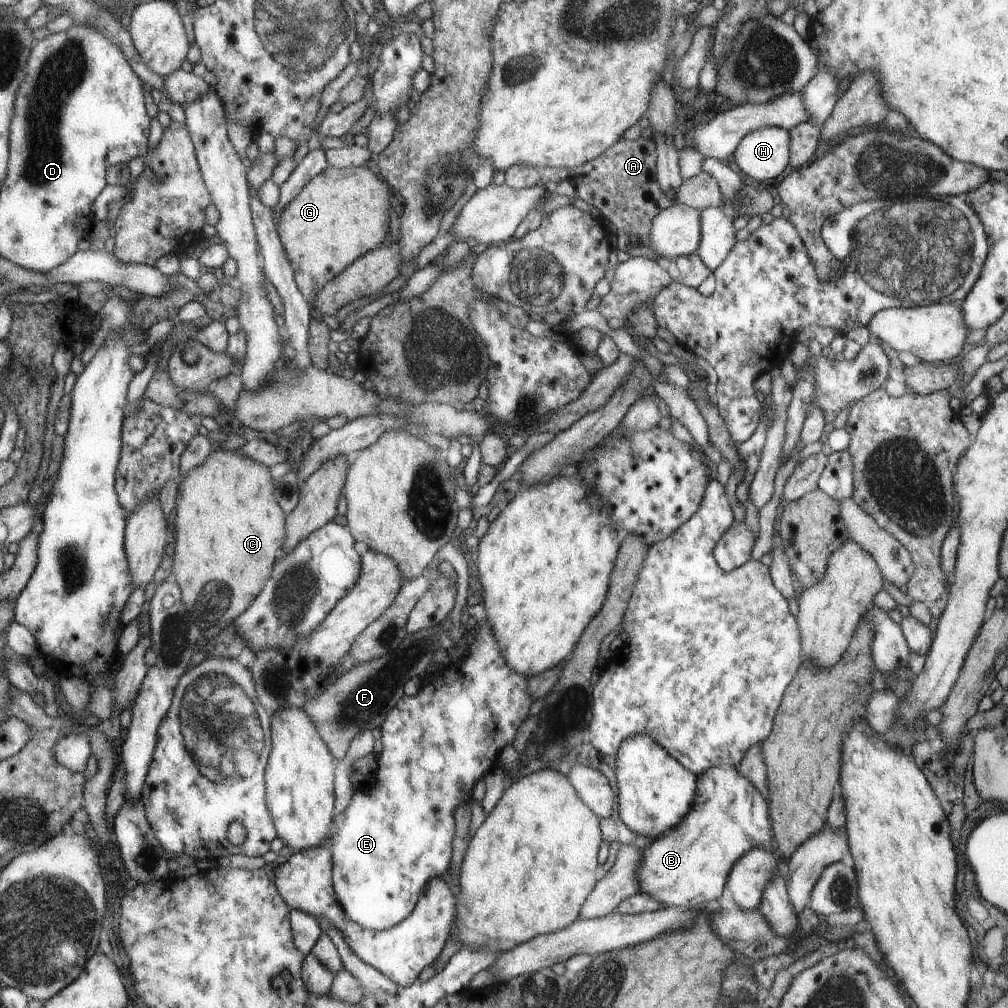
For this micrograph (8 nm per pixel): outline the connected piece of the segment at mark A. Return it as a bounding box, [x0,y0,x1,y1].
[540,138,674,261]

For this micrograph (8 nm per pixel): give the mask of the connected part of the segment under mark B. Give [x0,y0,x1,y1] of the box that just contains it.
[635,765,774,909]

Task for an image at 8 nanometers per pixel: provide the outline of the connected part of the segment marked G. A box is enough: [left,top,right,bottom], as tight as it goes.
[276,165,387,303]

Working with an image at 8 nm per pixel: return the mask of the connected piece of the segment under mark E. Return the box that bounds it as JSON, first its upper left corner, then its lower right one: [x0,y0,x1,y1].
[330,621,531,931]

